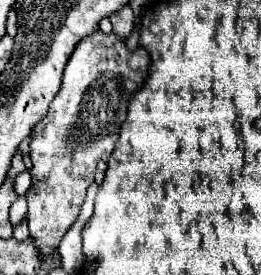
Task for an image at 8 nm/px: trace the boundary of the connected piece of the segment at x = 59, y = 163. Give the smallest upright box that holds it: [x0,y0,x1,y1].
[28,29,150,257]

